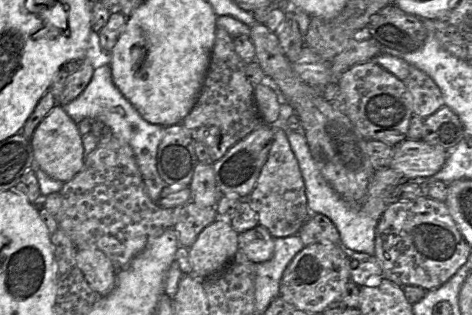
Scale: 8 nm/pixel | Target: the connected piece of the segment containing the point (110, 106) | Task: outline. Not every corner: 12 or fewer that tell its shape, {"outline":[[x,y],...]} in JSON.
{"outline":[[96,68],[84,91],[62,107],[76,124],[100,121],[131,147],[146,193],[166,183],[157,149],[165,127],[150,124]]}

